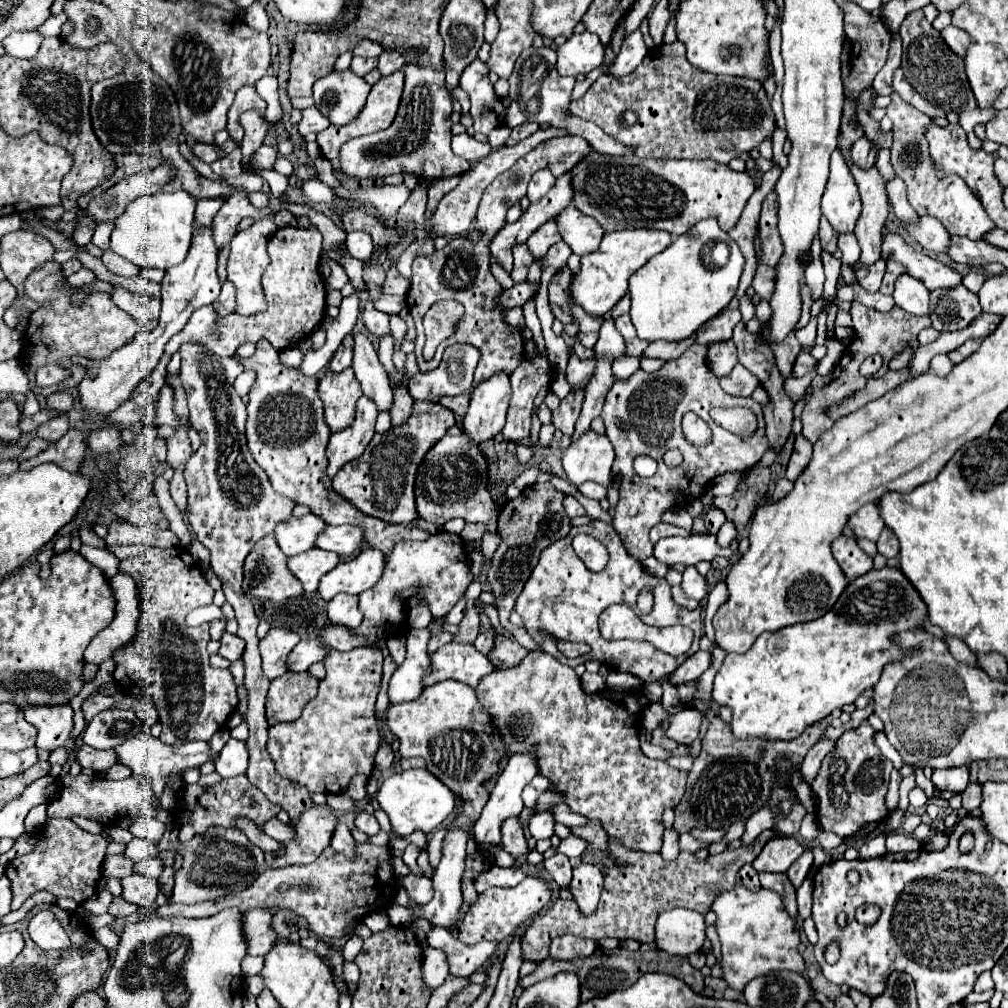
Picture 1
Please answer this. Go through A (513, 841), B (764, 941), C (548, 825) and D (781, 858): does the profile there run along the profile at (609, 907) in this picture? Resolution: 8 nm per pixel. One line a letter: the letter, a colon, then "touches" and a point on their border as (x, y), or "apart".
A: apart
B: touches (720, 894)
C: apart
D: touches (762, 848)

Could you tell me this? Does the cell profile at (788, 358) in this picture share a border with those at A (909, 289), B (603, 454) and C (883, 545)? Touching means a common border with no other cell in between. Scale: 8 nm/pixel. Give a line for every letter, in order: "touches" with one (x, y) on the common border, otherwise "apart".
A: apart
B: apart
C: apart

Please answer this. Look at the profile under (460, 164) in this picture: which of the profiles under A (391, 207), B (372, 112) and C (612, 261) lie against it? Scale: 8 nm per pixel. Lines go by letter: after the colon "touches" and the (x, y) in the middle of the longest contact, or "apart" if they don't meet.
A: touches (355, 178)
B: touches (382, 129)
C: apart

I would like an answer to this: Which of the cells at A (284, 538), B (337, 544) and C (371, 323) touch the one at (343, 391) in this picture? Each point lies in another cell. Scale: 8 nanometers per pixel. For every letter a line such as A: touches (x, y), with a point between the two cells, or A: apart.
A: apart
B: apart
C: apart

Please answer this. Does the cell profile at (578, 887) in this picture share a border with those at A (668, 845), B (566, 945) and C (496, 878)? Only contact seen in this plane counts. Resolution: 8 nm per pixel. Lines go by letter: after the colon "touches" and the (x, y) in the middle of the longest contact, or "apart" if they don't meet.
A: apart
B: apart
C: apart

